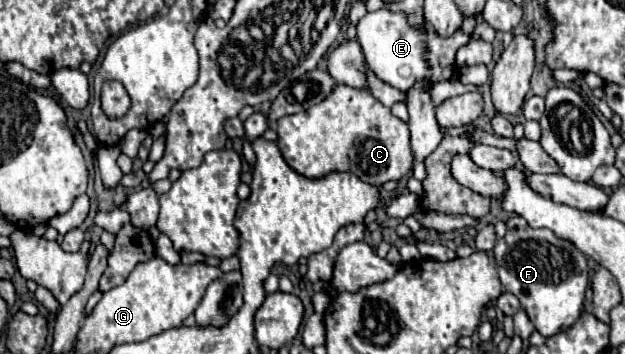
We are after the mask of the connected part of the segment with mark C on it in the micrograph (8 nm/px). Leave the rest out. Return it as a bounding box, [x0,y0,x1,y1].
[278,85,412,187]

